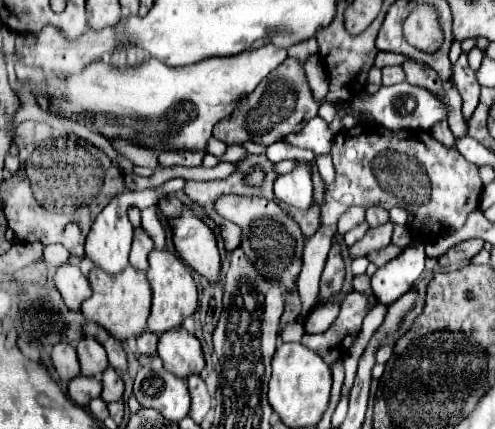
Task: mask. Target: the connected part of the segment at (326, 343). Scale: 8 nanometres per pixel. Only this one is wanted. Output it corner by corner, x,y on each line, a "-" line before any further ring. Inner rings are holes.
348,292
340,300
340,314
332,322
332,326
322,334
304,334
302,344
320,354
328,366
336,364
342,354
348,354
348,350
352,348
354,340
362,330
362,320
374,304
374,296
362,292

